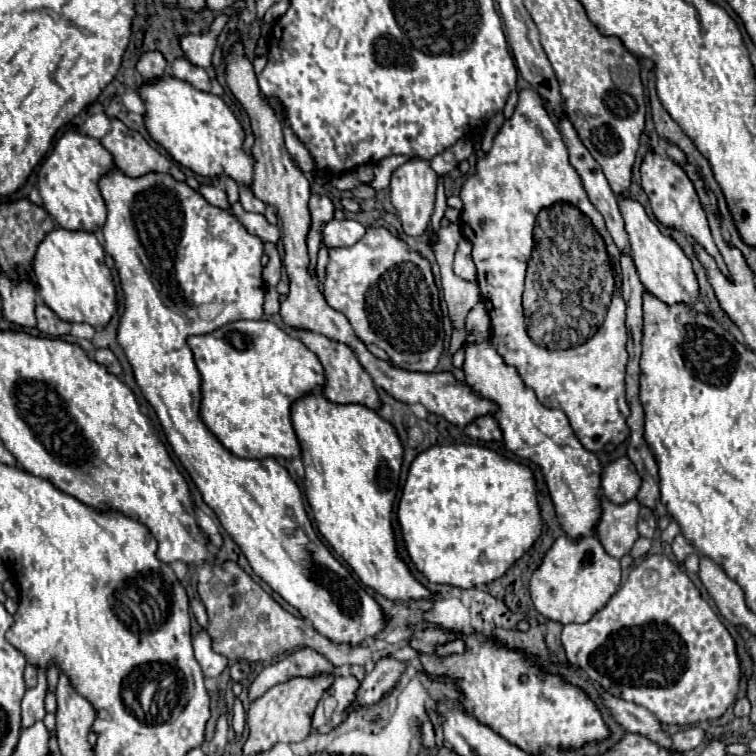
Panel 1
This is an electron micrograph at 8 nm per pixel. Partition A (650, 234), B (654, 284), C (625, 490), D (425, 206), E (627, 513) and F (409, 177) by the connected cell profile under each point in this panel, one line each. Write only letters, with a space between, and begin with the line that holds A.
A B
C
D F
E

